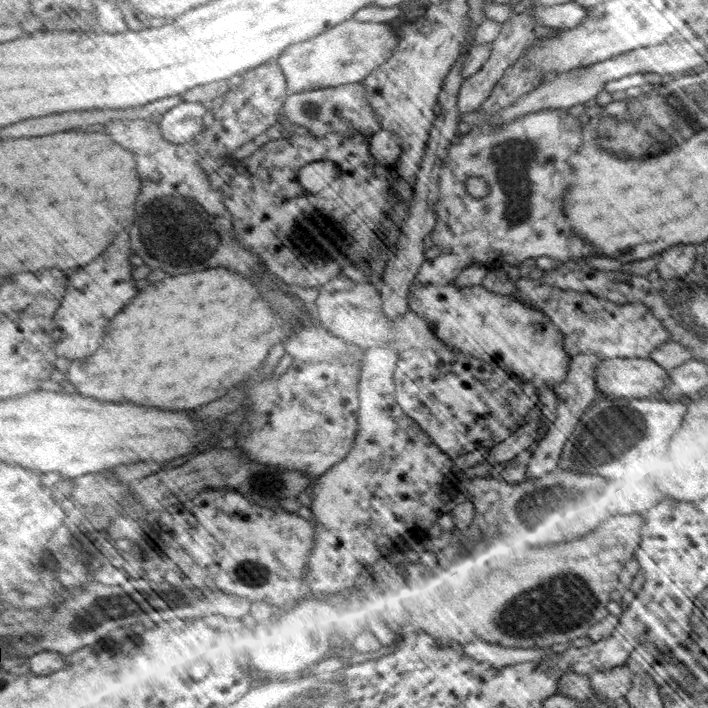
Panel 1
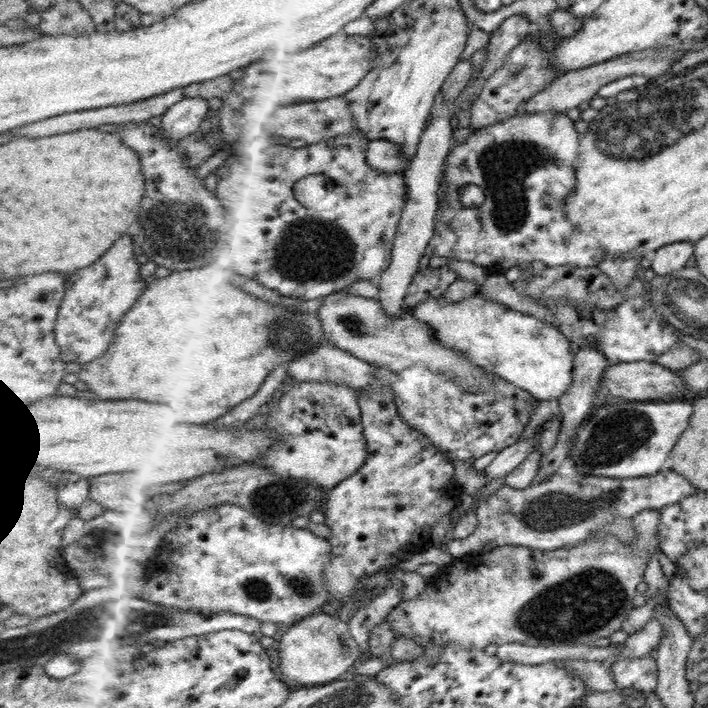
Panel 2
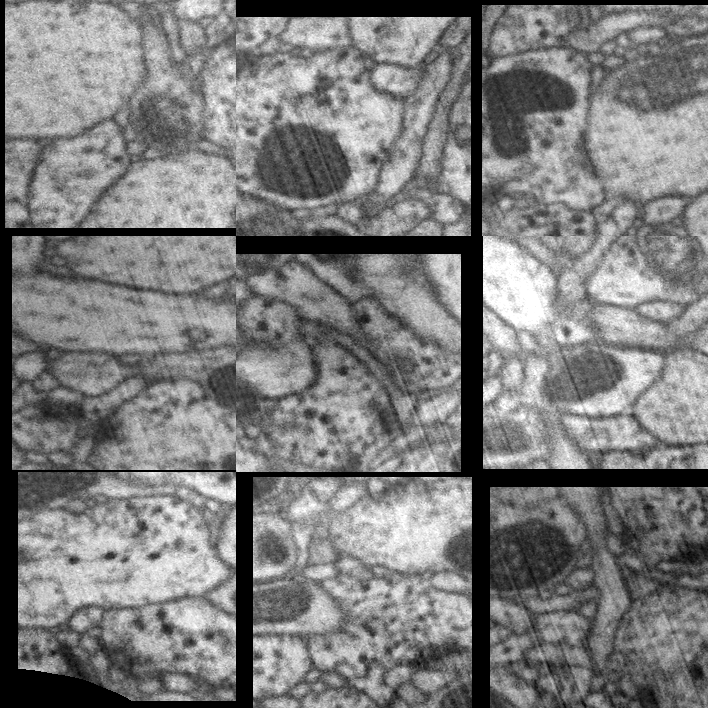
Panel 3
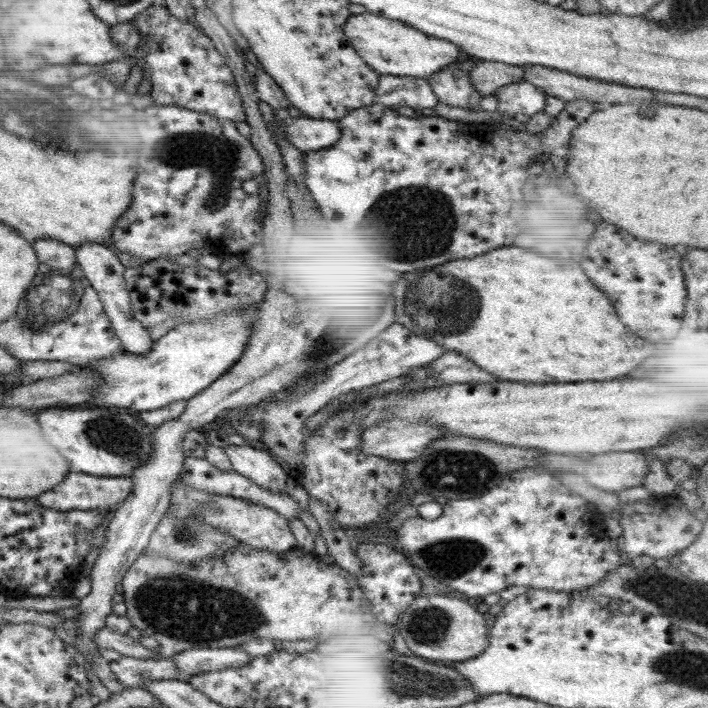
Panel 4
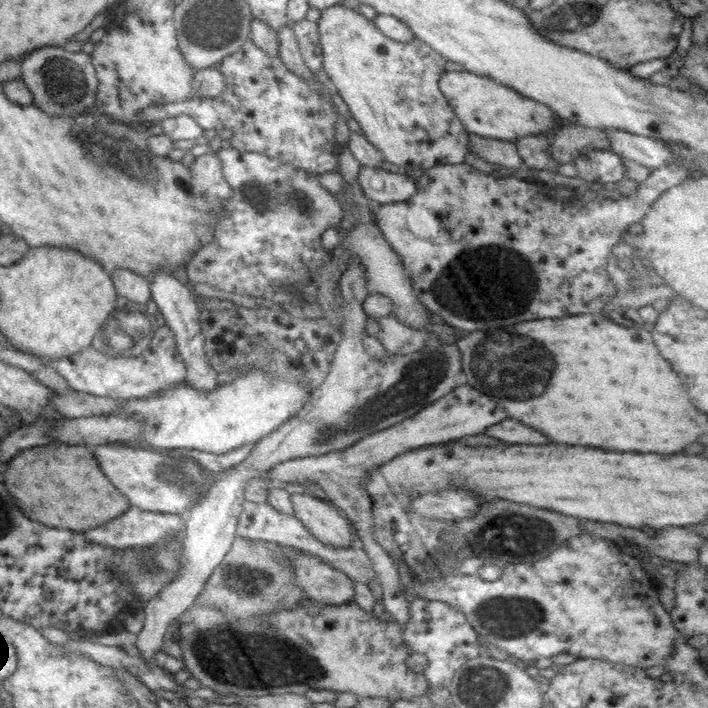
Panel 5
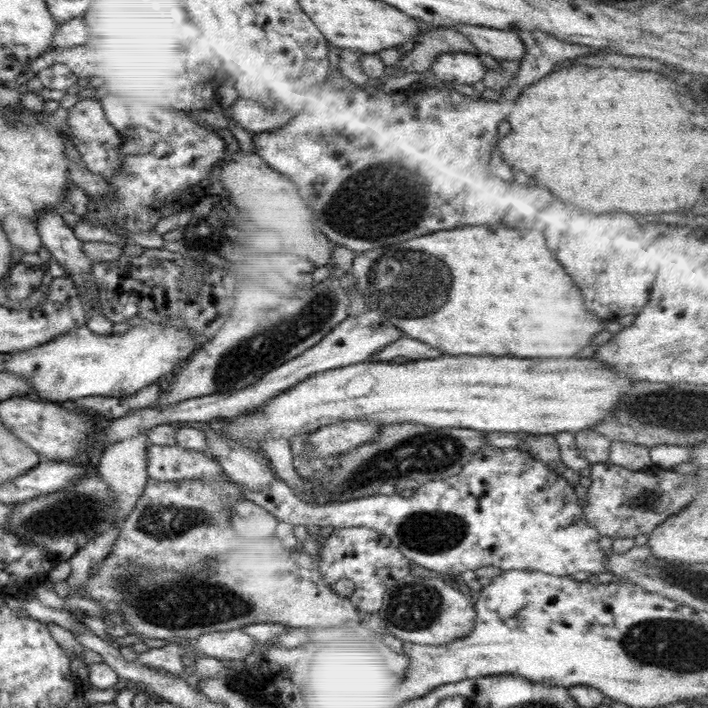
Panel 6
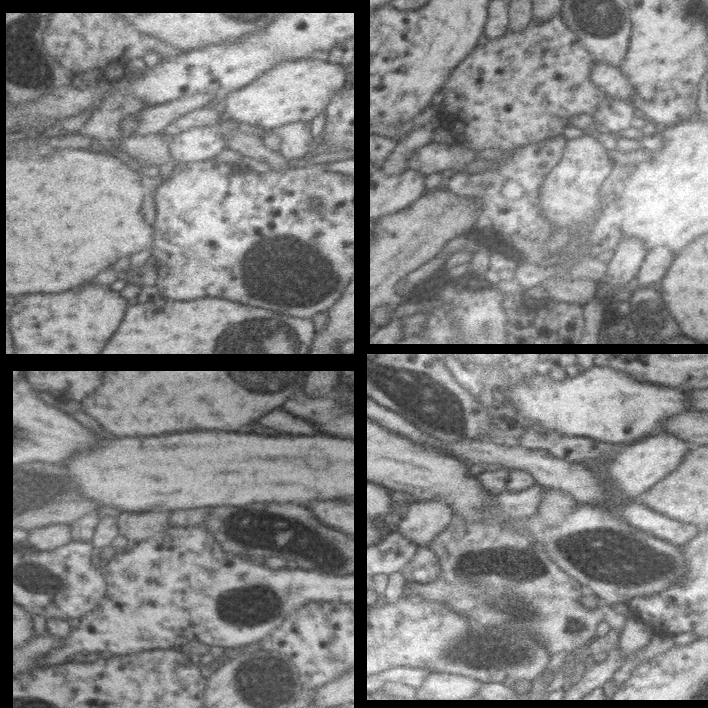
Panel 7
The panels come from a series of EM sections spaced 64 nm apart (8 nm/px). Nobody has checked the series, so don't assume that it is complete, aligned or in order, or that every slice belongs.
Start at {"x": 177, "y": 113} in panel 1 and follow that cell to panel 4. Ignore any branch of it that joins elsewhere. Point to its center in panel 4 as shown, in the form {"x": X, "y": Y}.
{"x": 521, "y": 98}

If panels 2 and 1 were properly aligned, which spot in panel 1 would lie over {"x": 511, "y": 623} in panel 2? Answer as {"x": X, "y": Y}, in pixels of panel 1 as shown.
{"x": 482, "y": 625}

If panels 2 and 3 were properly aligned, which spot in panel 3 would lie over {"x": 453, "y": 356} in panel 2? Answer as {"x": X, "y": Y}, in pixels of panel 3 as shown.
{"x": 409, "y": 290}

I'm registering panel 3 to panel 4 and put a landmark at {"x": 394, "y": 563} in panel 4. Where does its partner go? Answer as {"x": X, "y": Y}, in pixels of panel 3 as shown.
{"x": 311, "y": 488}

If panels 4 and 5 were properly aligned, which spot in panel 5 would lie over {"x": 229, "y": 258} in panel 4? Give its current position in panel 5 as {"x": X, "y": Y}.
{"x": 305, "y": 306}

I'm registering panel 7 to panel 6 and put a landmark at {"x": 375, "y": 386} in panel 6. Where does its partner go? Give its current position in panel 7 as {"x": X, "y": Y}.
{"x": 301, "y": 460}

